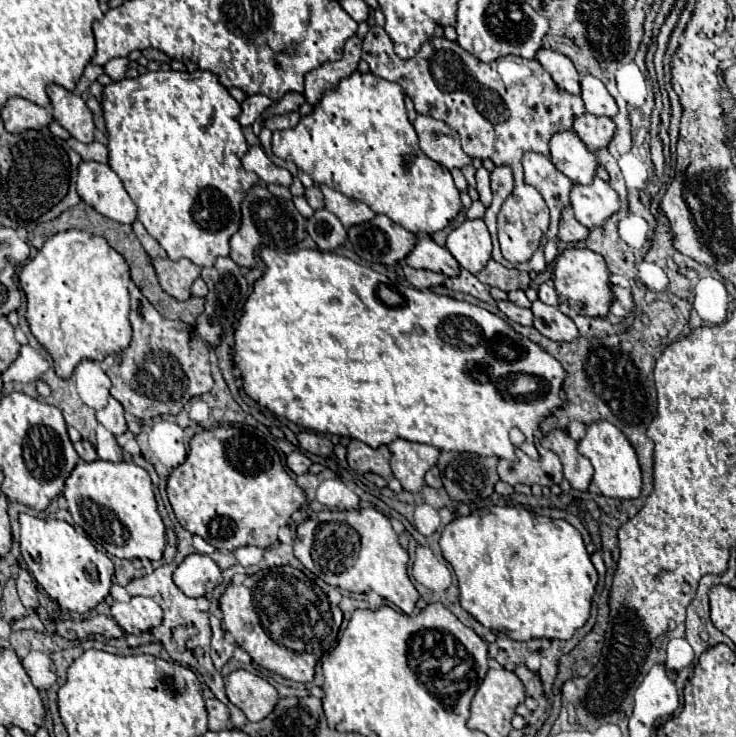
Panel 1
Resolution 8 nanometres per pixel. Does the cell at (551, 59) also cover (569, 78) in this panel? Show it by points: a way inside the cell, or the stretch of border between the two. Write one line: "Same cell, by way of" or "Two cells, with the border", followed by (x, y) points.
Same cell, by way of (562, 66)

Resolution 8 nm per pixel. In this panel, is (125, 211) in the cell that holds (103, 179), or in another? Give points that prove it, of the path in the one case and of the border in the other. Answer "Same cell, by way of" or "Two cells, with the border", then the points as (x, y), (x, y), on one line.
Same cell, by way of (123, 210)

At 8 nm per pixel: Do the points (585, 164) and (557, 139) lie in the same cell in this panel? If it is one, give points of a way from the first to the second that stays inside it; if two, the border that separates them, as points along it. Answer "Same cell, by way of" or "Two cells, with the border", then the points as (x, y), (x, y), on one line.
Same cell, by way of (569, 155)

